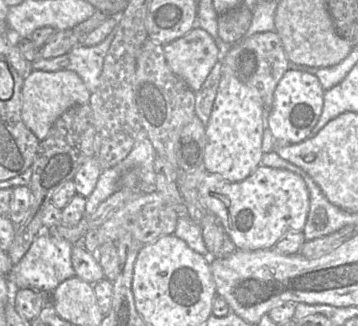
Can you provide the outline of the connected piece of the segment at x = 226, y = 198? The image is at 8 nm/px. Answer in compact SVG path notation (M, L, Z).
M260 165L240 182L230 182L207 172L196 189L202 204L220 219L226 234L240 250L254 251L274 248L275 244L288 233L303 231L309 212L309 190L304 179L286 169Z

